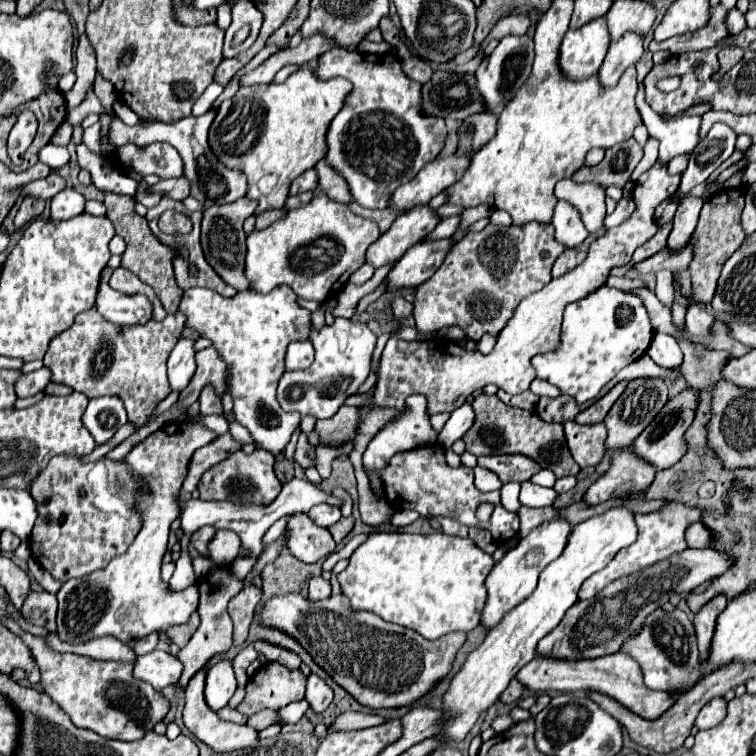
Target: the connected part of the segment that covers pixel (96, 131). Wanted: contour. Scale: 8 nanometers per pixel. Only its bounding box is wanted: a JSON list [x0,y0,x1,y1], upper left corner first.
[82,124,100,154]

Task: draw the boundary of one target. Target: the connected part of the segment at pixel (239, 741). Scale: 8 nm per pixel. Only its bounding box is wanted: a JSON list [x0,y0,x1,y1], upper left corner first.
[184,668,258,752]

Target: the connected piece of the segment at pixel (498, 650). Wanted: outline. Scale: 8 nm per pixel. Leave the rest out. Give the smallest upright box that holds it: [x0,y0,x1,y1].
[438,504,638,744]

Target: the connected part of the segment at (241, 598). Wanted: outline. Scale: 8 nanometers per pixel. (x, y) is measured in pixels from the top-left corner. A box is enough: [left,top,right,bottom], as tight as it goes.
[228,586,262,646]

